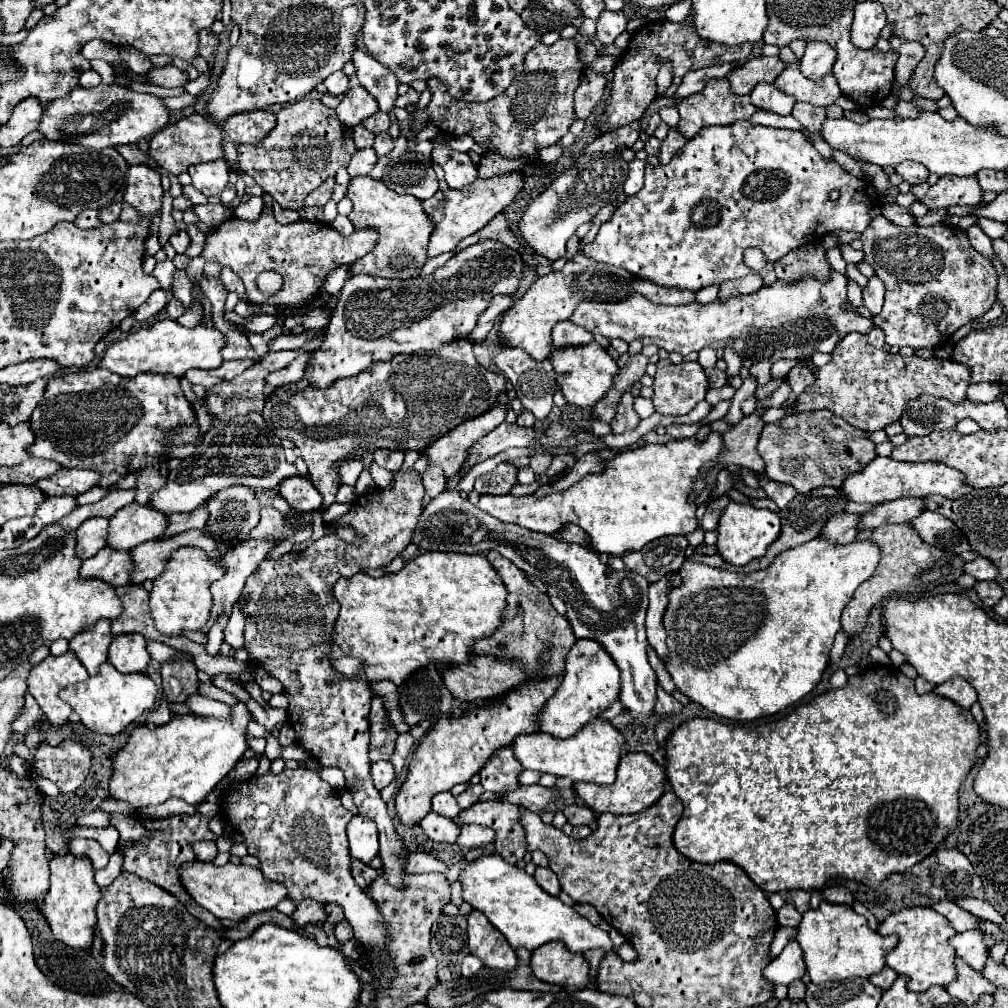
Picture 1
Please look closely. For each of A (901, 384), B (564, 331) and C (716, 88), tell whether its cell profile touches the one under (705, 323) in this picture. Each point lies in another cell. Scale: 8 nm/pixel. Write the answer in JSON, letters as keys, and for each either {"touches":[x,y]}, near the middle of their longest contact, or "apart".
{"A":{"touches":[844,335]},"B":{"touches":[582,327]},"C":"apart"}

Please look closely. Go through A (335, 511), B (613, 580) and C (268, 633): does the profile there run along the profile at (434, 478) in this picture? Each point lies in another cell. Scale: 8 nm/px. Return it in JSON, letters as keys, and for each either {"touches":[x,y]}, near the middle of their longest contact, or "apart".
{"A":"apart","B":{"touches":[432,499]},"C":{"touches":[423,493]}}

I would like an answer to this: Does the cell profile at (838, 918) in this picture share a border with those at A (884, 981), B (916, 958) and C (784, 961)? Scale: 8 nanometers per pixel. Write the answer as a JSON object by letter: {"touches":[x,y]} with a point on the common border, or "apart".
{"A":{"touches":[879,972]},"B":{"touches":[894,947]},"C":{"touches":[801,953]}}

